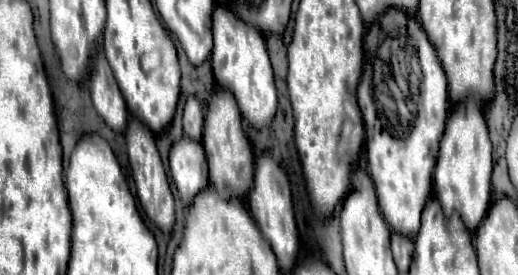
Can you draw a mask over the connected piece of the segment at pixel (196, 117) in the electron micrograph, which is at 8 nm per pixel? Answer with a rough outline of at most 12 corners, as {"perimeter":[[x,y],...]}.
{"perimeter":[[196,98],[184,106],[184,136],[202,140],[204,110]]}

